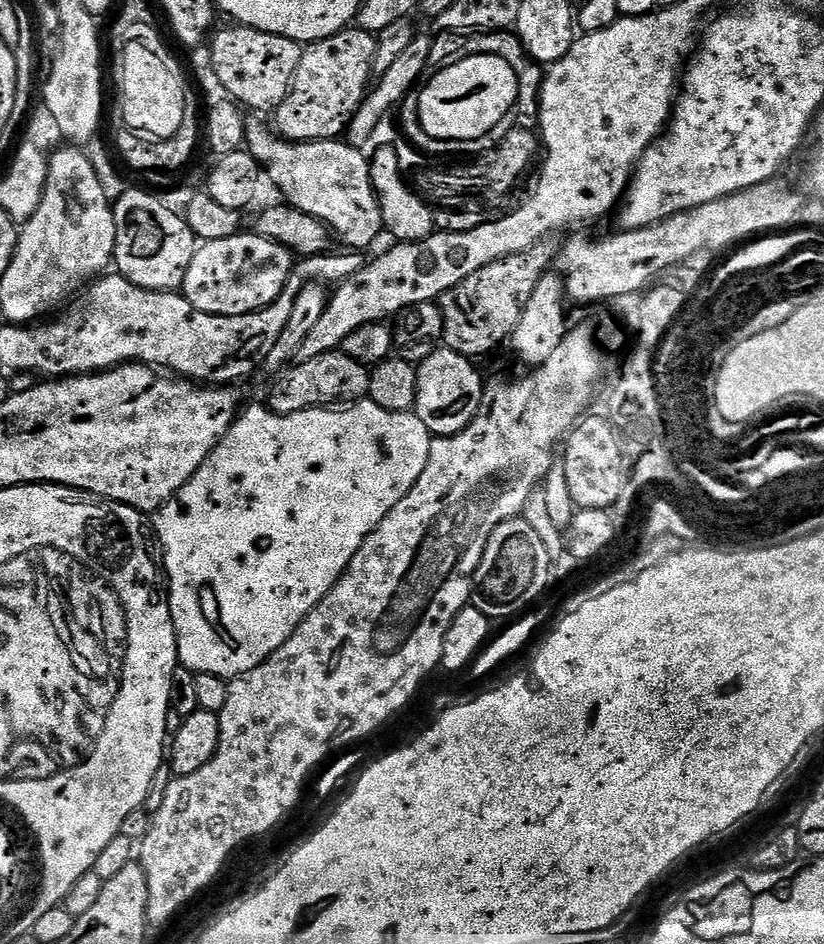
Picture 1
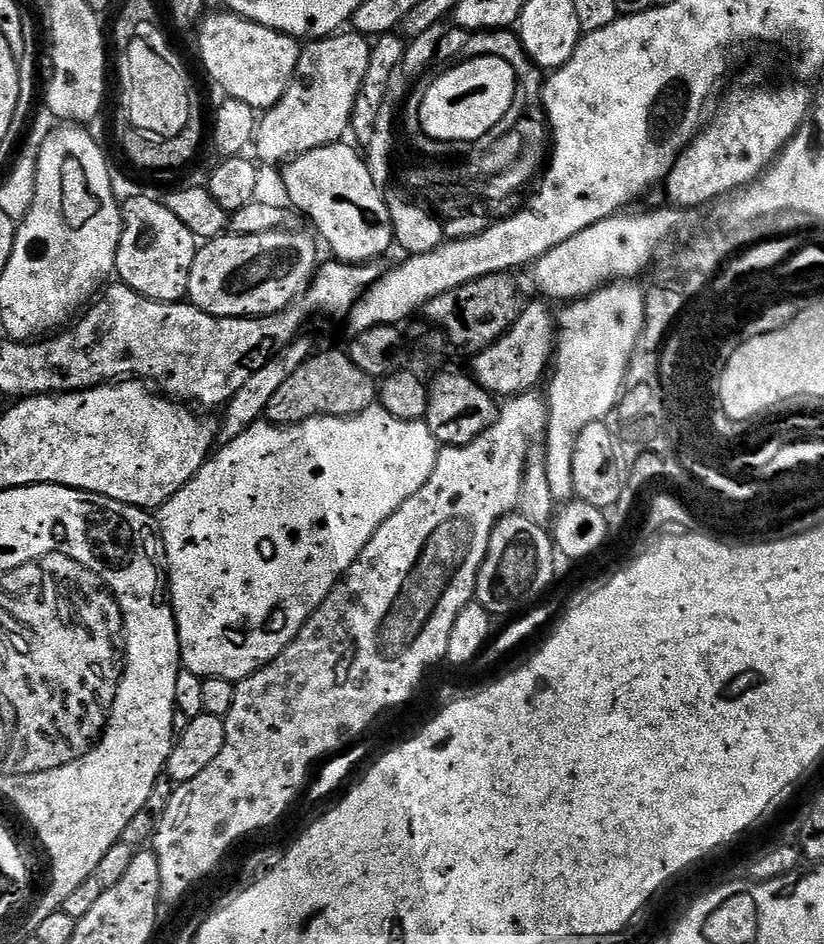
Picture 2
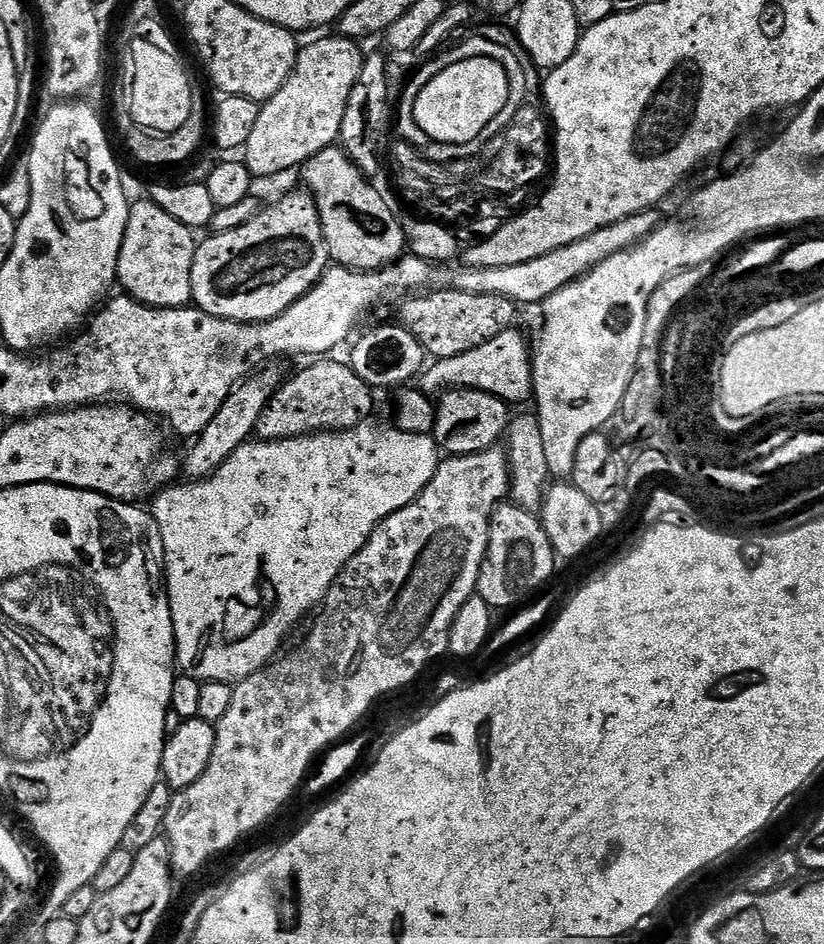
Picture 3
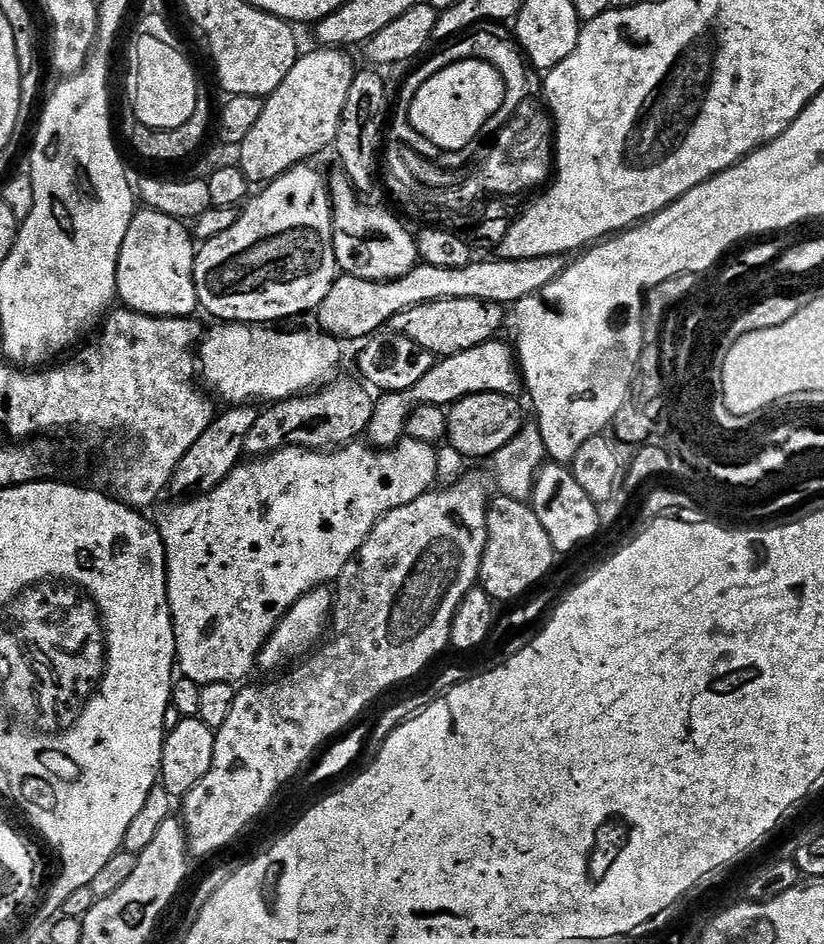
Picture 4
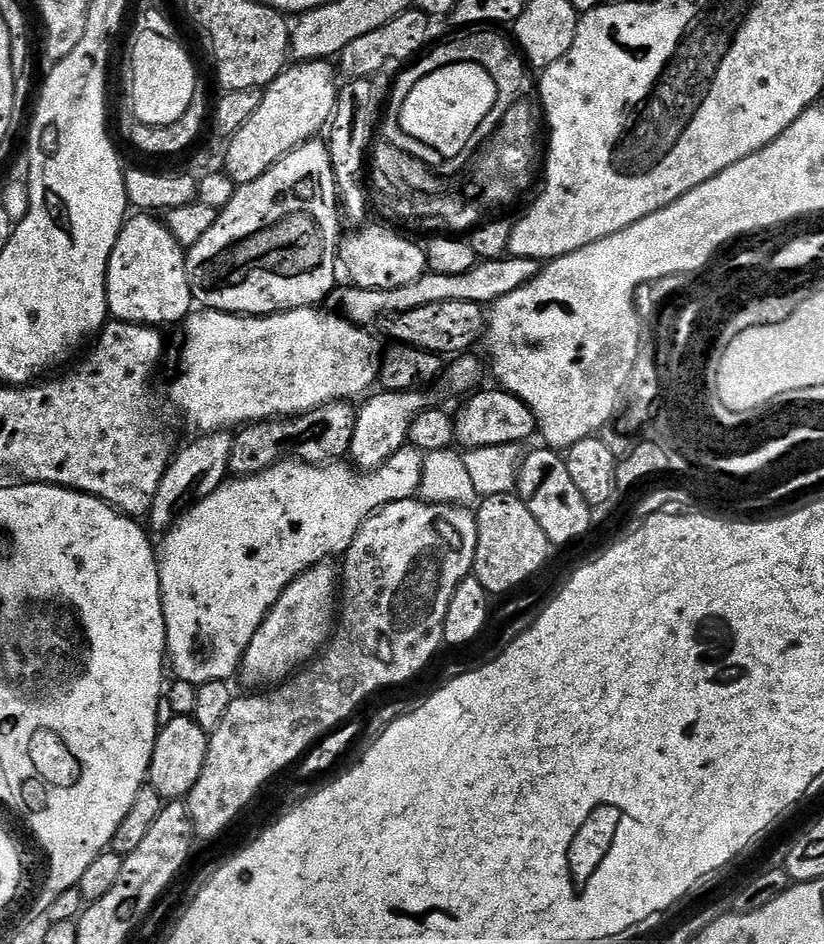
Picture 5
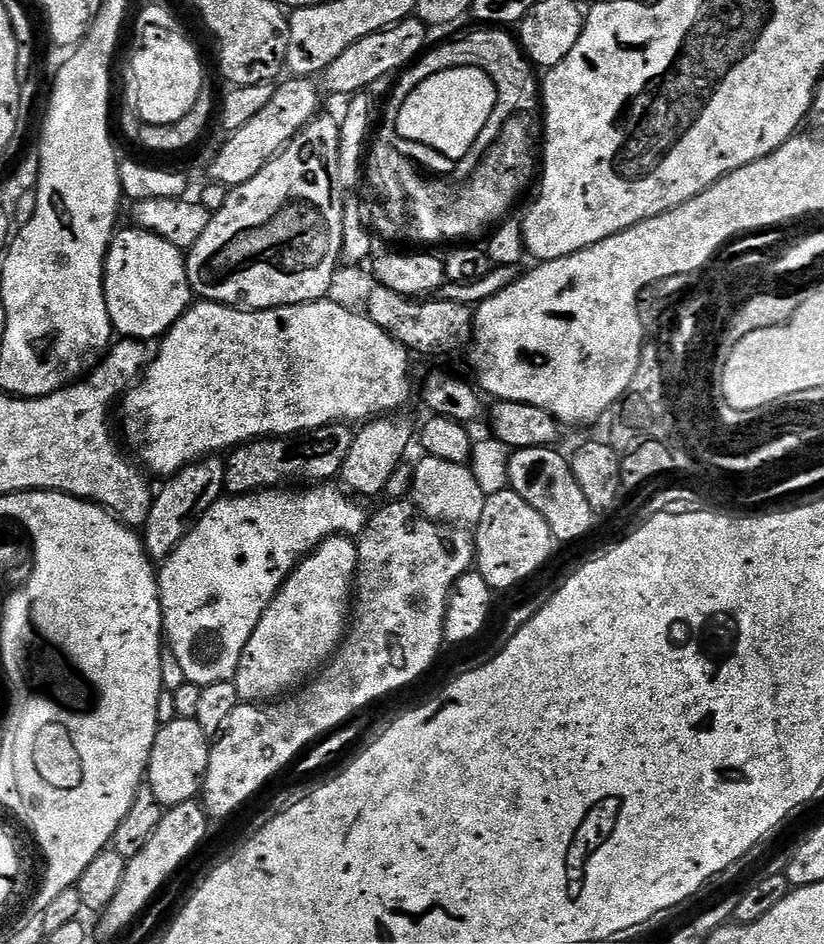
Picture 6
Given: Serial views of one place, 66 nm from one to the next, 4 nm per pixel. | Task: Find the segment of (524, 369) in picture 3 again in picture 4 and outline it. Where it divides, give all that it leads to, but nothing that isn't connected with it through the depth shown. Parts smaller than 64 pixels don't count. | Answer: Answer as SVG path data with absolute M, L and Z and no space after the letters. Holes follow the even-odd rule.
M493 338L484 344L470 346L470 350L439 357L430 372L414 386L401 392L383 393L376 400L374 414L370 418L370 426L366 433L367 443L377 450L392 448L395 444L399 444L405 439L404 431L408 415L417 404L447 409L470 394L506 394L519 397L522 392L522 377L516 353L507 339L504 339L505 341L500 339Z

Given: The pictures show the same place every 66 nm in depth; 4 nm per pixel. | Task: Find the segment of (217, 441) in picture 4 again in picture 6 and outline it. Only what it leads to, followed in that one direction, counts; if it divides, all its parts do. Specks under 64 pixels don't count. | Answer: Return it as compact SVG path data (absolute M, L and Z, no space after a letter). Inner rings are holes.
M213 454L205 459L188 464L174 476L169 476L153 495L152 509L142 529L144 548L153 561L163 562L180 545L182 538L192 529L200 516L225 495L224 460Z

